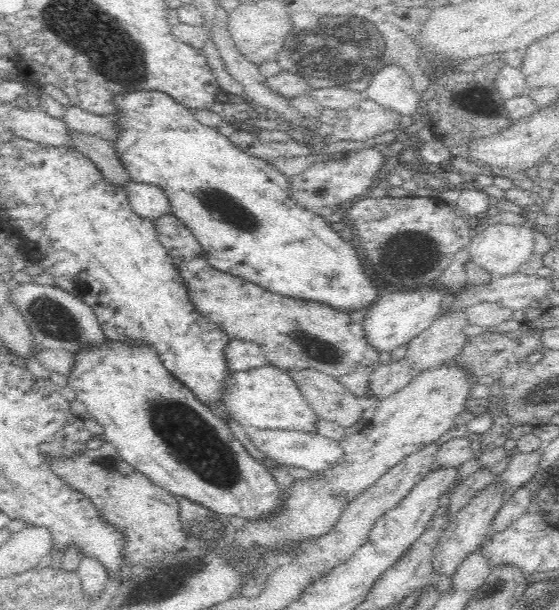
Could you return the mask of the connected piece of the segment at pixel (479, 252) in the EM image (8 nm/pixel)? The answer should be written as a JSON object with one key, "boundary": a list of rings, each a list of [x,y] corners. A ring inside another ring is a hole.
{"boundary":[[[496,224],[494,226],[479,226],[479,231],[473,235],[473,240],[468,246],[470,260],[474,261],[482,270],[496,276],[510,276],[519,272],[519,268],[534,253],[534,230],[524,224]]]}

